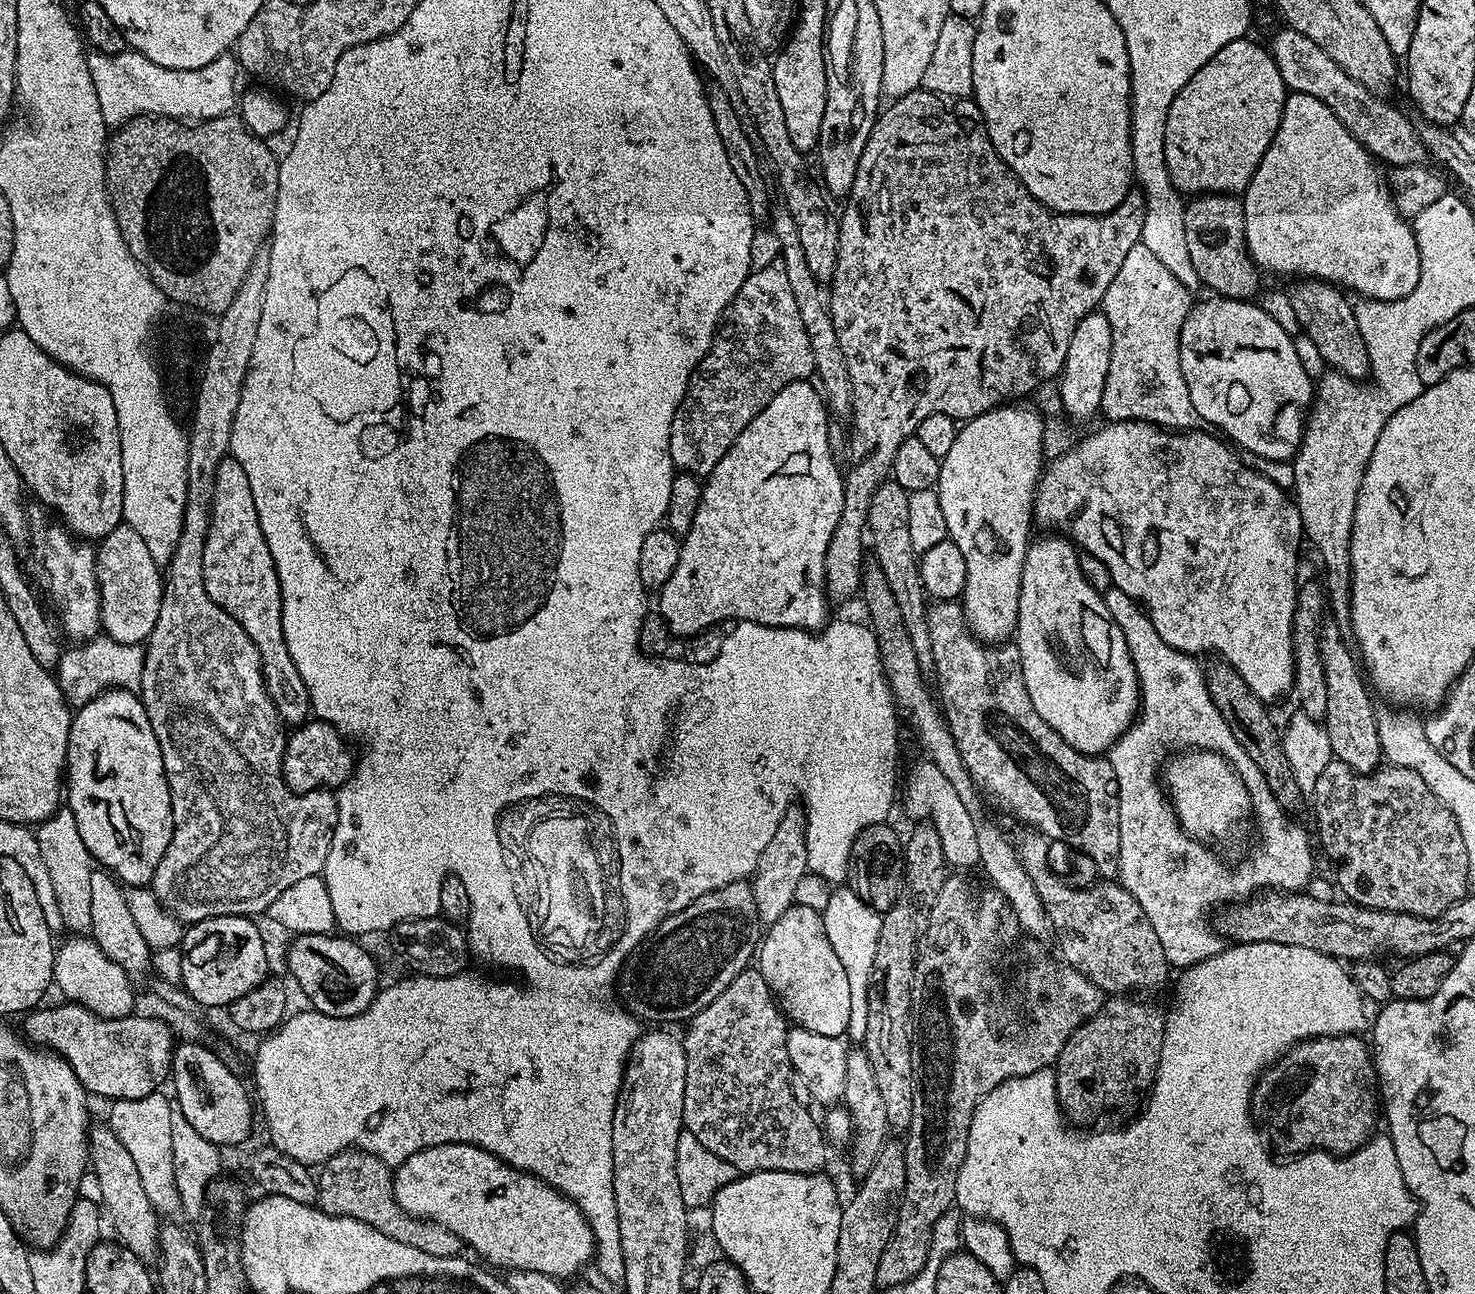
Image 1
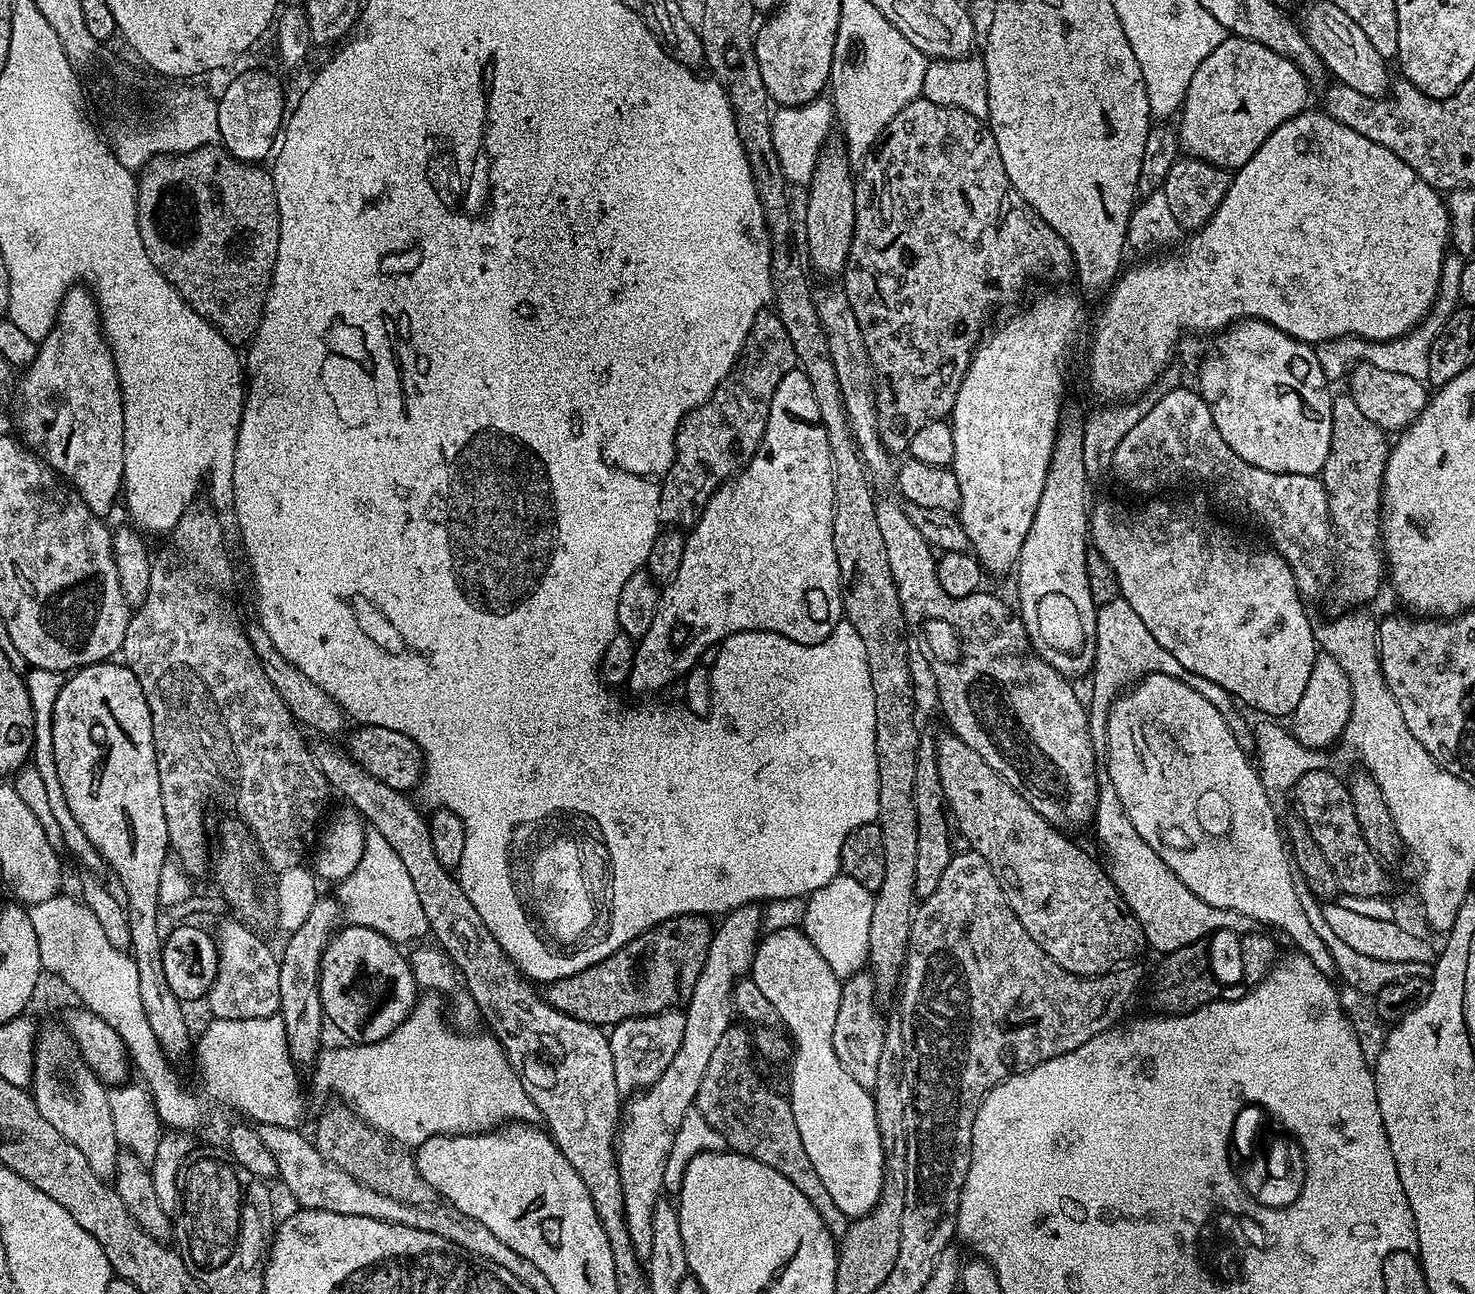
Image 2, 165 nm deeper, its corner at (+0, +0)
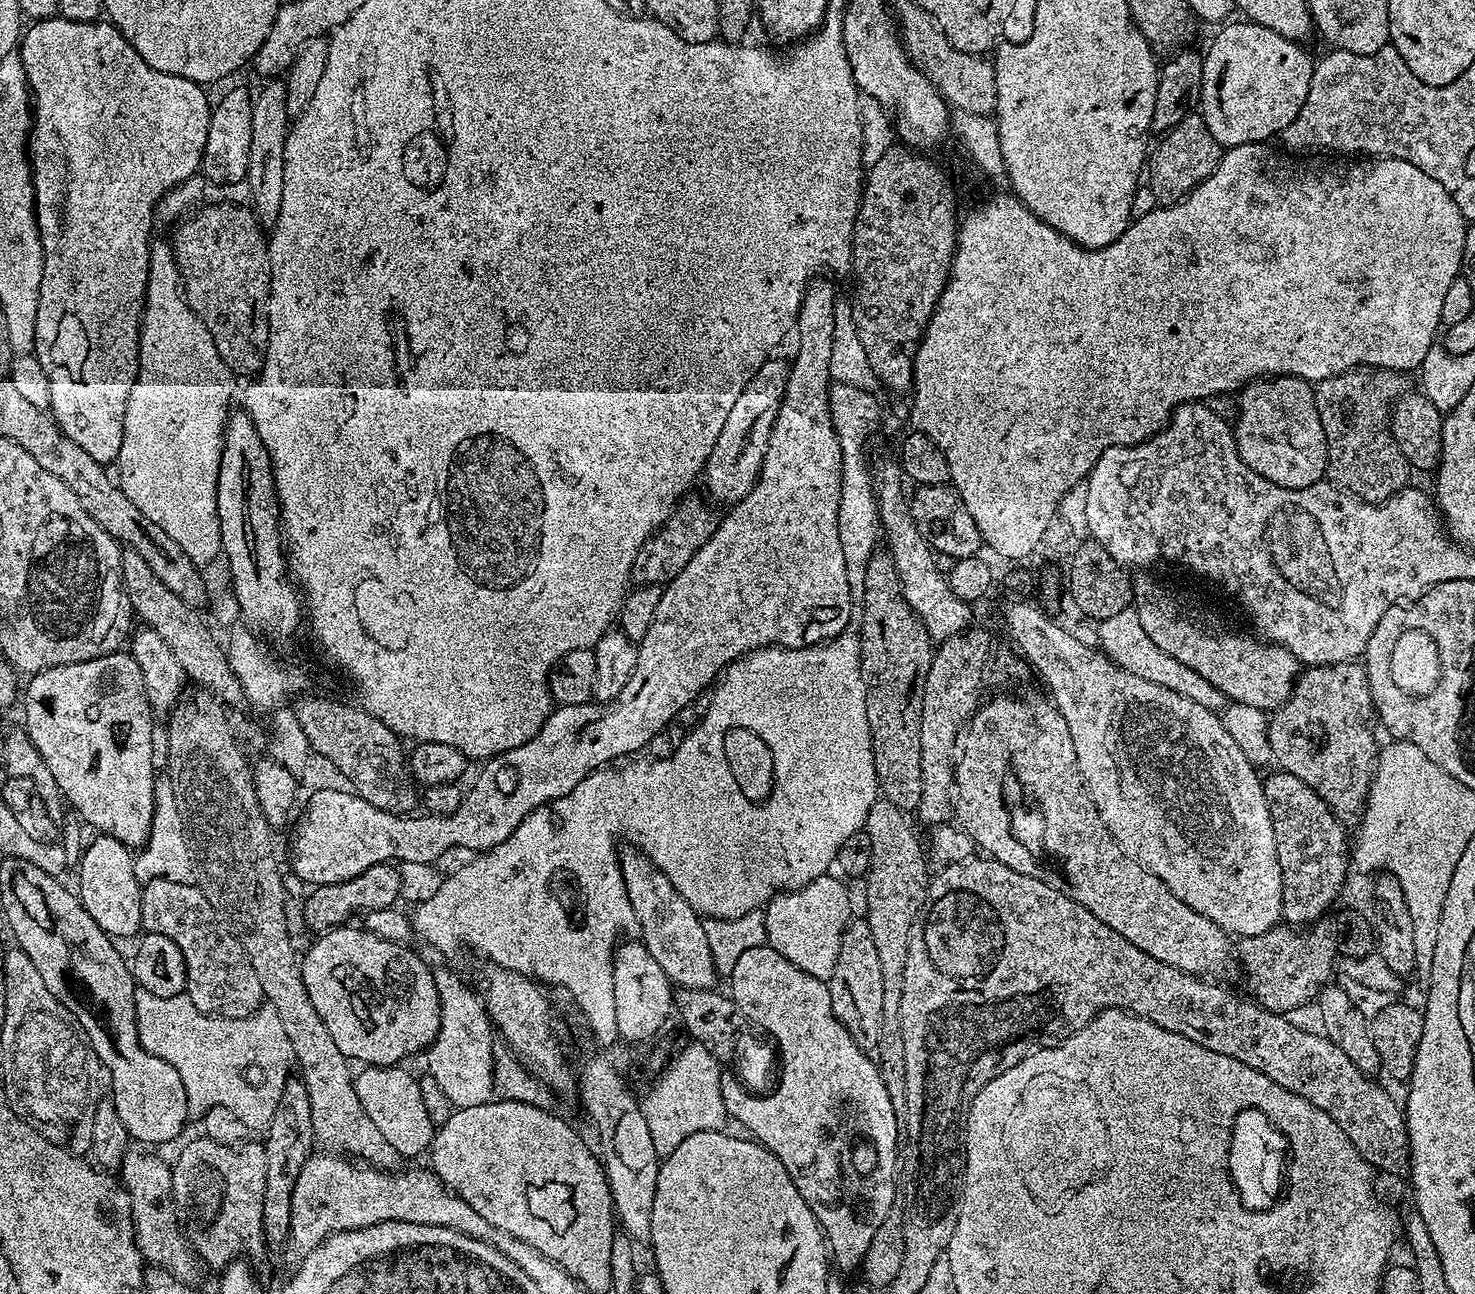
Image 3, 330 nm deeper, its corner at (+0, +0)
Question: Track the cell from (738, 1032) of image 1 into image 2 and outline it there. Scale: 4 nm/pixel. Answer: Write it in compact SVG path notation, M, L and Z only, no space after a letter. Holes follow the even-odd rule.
M739 1026L729 1028L722 1038L722 1042L718 1042L714 1055L710 1057L710 1063L706 1066L706 1074L702 1074L702 1086L698 1086L695 1111L700 1112L702 1118L706 1118L706 1122L710 1122L710 1126L714 1126L714 1130L718 1130L718 1134L722 1134L722 1138L726 1138L731 1151L754 1158L754 1162L762 1162L762 1166L770 1166L770 1170L778 1170L778 1174L782 1174L782 1178L786 1178L786 1182L790 1182L796 1189L802 1190L802 1194L806 1194L810 1206L814 1206L814 1210L818 1210L822 1222L826 1222L826 1230L830 1230L832 1239L837 1242L844 1240L850 1218L844 1212L844 1208L837 1206L833 1201L822 1178L818 1178L818 1173L814 1171L810 1158L806 1158L806 1146L802 1146L802 1138L798 1134L798 1126L794 1122L792 1105L781 1093L779 1096L774 1089L767 1088L760 1081L760 1076L756 1073L755 1066L752 1065L753 1037L750 1035L749 1029L744 1028L739 1028Z

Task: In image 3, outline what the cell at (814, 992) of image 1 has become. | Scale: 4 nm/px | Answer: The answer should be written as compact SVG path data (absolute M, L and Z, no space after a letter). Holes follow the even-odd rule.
M767 943L754 946L753 949L743 951L739 955L738 962L735 963L730 975L732 981L732 990L730 997L735 1004L744 1004L744 1012L748 1012L748 1016L753 1016L755 1020L760 1020L760 1024L768 1024L768 1028L772 1028L771 1035L775 1040L775 1047L778 1049L779 1071L778 1083L769 1091L769 1096L765 1100L759 1100L756 1096L751 1096L749 1089L744 1086L729 1089L728 1095L725 1095L726 1110L729 1117L733 1121L737 1120L743 1131L747 1133L756 1143L764 1145L776 1155L782 1162L782 1166L786 1166L786 1170L790 1174L790 1178L794 1182L794 1186L798 1186L798 1194L802 1194L802 1198L806 1198L806 1206L810 1206L810 1210L814 1214L814 1218L820 1224L820 1229L824 1232L824 1239L828 1245L828 1251L831 1259L834 1261L835 1267L841 1273L848 1274L851 1268L859 1269L864 1263L864 1255L870 1250L870 1242L874 1238L874 1232L878 1230L878 1226L882 1226L882 1222L886 1222L886 1218L893 1212L895 1202L898 1200L898 1153L902 1148L902 1124L898 1121L898 1114L894 1110L894 1106L890 1102L890 1094L886 1094L886 1086L882 1082L882 1074L873 1057L869 1053L863 1052L858 1046L858 1042L854 1042L854 1038L850 1038L850 1034L846 1030L846 1026L842 1026L842 1022L838 1022L838 1018L832 1015L832 1007L830 1006L830 990L827 983L818 978L814 978L810 974L806 974L806 970L796 968L794 962L790 962L778 954L778 950L774 950Z

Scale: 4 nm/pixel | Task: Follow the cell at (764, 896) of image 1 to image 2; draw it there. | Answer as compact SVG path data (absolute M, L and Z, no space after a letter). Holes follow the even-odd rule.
M759 903L736 908L715 925L704 969L698 976L692 997L683 1009L686 1034L682 1034L682 1046L678 1046L674 1062L670 1062L670 1066L662 1070L662 1078L658 1078L648 1089L633 1095L629 1104L627 1101L618 1128L616 1161L618 1174L622 1178L626 1230L630 1230L630 1242L641 1258L647 1258L650 1242L654 1242L654 1206L662 1198L666 1158L670 1158L674 1134L678 1134L682 1118L693 1111L698 1086L702 1086L702 1074L706 1074L706 1066L710 1063L718 1042L722 1042L728 1029L733 1027L732 994L736 991L737 980L751 973L756 945L761 936L762 908Z

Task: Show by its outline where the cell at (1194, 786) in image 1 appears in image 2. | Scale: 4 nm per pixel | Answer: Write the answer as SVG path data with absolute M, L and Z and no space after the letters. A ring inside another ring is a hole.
M1152 672L1148 676L1141 676L1127 691L1113 699L1112 709L1108 711L1108 723L1102 729L1103 740L1105 746L1108 747L1106 780L1107 783L1114 786L1114 794L1118 794L1118 802L1122 802L1122 810L1126 814L1126 818L1130 818L1130 826L1134 826L1134 830L1138 830L1141 838L1152 847L1154 854L1158 854L1158 858L1162 858L1162 862L1166 862L1166 866L1170 866L1170 870L1174 870L1177 878L1186 882L1187 888L1194 890L1194 894L1198 894L1198 898L1202 898L1202 902L1215 908L1242 914L1250 922L1256 923L1257 920L1260 924L1269 924L1270 927L1277 928L1282 935L1289 936L1300 947L1297 948L1299 955L1310 958L1310 962L1314 962L1314 966L1318 966L1318 970L1323 976L1335 977L1338 969L1334 954L1320 937L1317 925L1306 918L1306 911L1302 910L1299 895L1294 894L1294 882L1290 878L1292 861L1286 847L1285 837L1282 835L1281 821L1279 819L1276 821L1277 809L1262 786L1260 773L1255 763L1250 759L1249 753L1244 752L1242 746L1238 746L1238 738L1234 738L1234 734L1230 734L1230 726L1226 726L1226 718L1222 718L1222 714L1218 714L1218 709L1207 698L1202 698L1202 694L1198 694L1198 690L1190 690L1190 686L1186 686L1186 682L1178 682L1178 678L1170 678L1170 674Z

